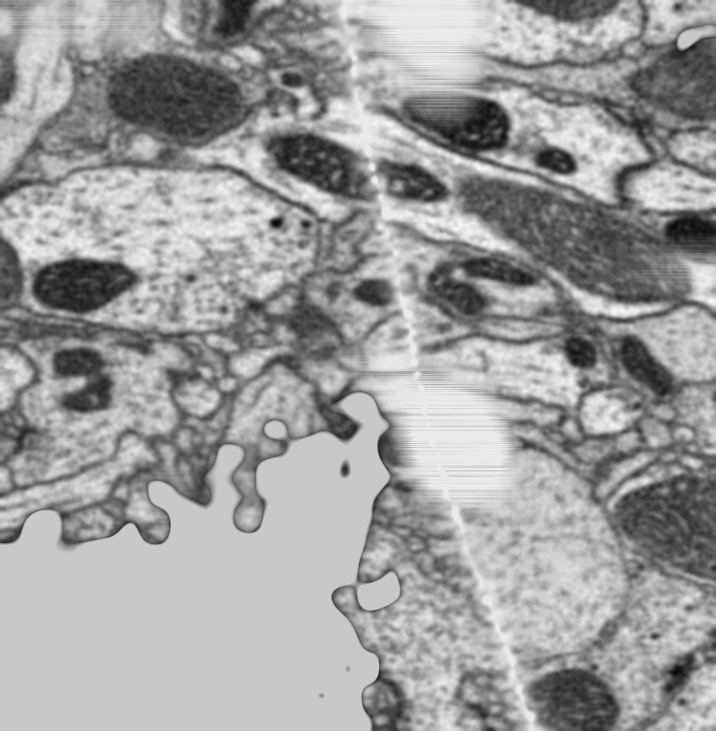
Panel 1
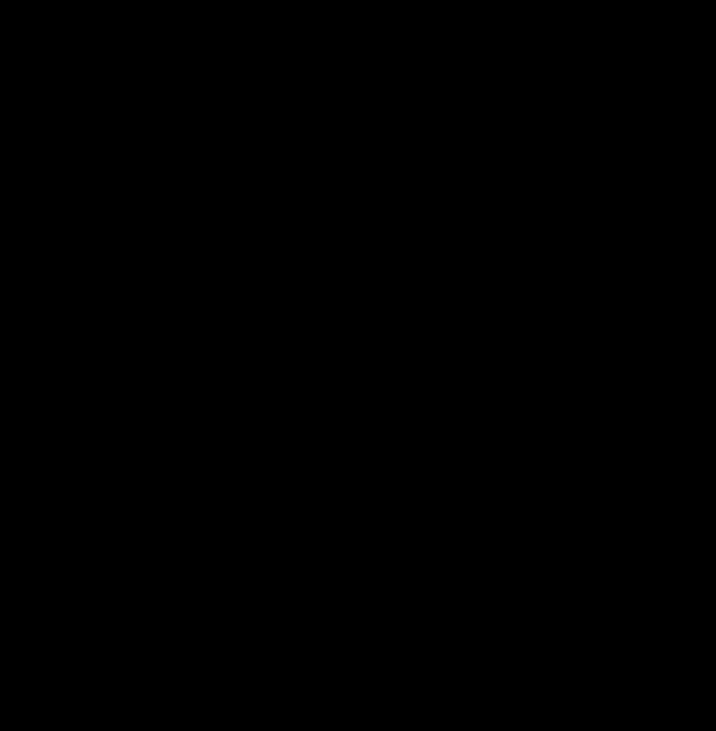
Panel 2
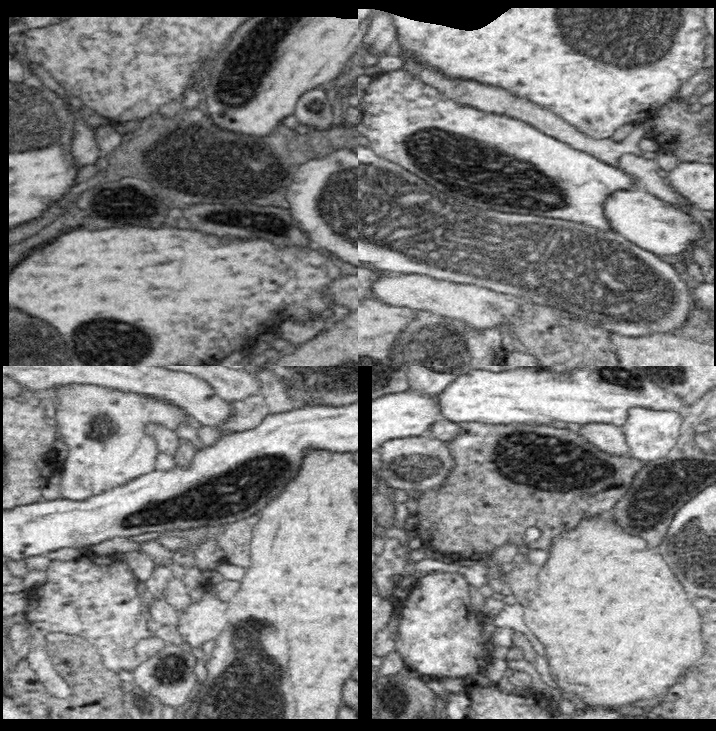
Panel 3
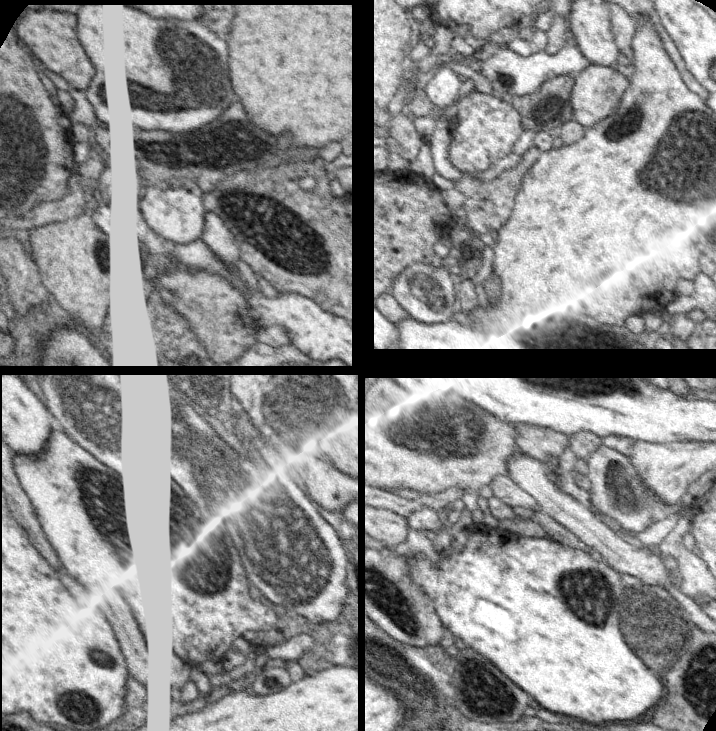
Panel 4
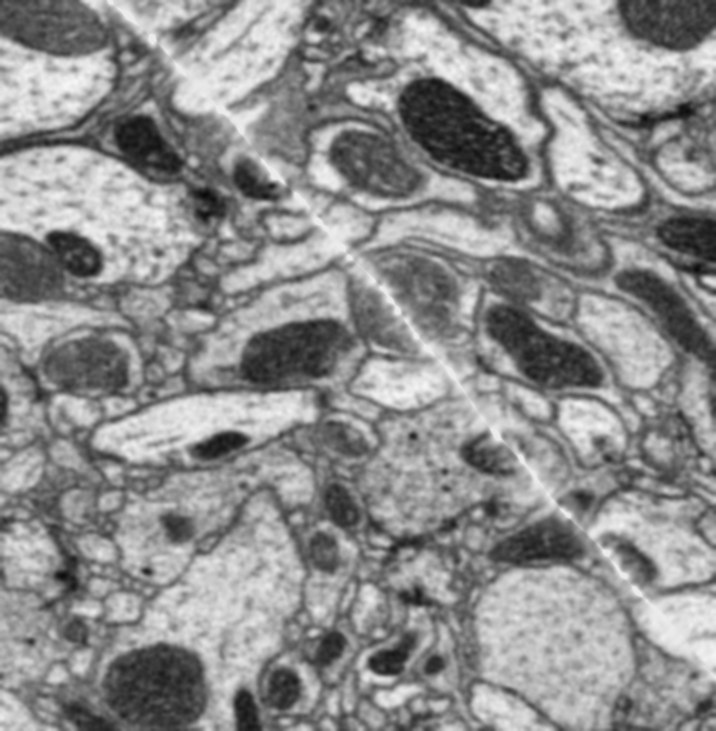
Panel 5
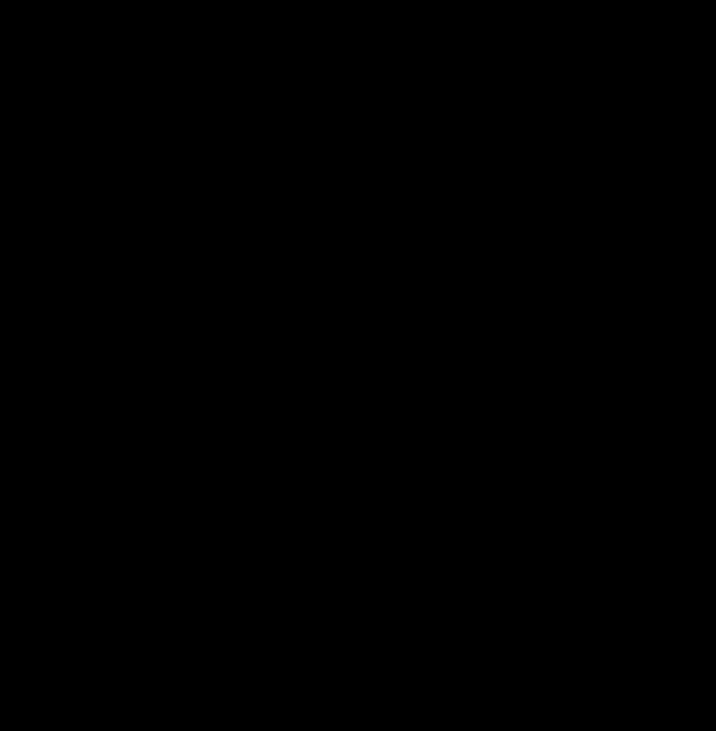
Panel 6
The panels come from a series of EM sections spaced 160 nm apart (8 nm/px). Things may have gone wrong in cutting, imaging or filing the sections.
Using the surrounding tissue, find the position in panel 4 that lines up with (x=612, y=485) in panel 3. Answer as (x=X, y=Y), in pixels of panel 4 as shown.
(x=239, y=183)

